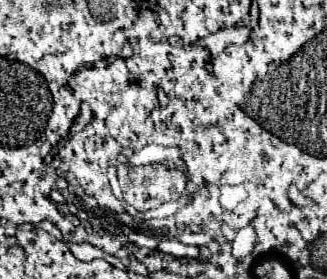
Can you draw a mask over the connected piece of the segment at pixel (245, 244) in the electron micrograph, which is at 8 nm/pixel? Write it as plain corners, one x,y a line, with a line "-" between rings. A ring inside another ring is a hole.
252,227
240,229
231,244
233,256
238,260
243,260
245,256
251,255
255,241
256,233

